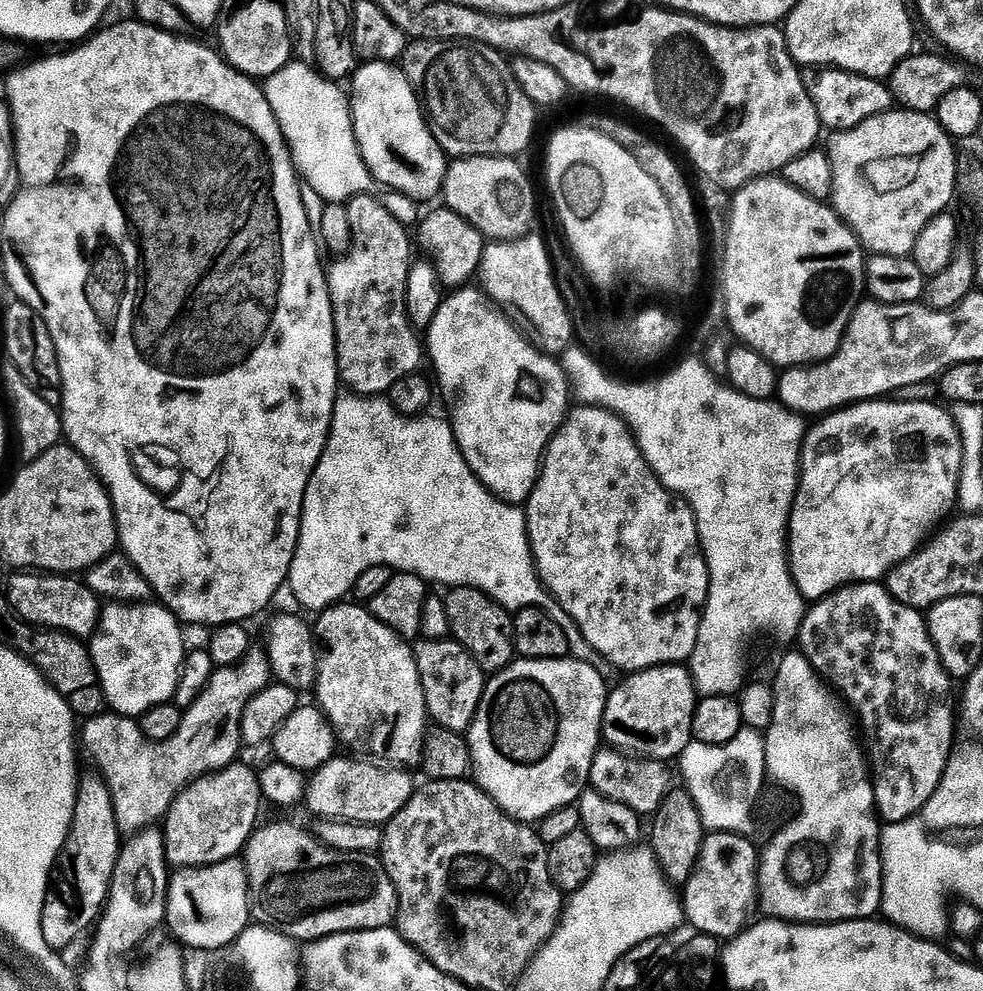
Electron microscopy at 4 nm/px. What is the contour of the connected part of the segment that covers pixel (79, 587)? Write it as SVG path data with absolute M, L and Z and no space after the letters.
M24 570L12 574L8 580L6 595L12 603L12 611L28 624L50 628L54 632L67 632L69 636L88 638L95 633L102 611L101 601L88 589L87 583L68 574L33 574Z

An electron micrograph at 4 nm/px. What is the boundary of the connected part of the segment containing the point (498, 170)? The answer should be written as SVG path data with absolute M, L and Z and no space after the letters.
M465 156L453 159L444 179L443 203L466 218L466 222L473 224L489 241L517 240L519 236L529 235L531 228L528 227L536 212L536 196L532 193L532 184L527 174L516 163L515 159L507 156Z

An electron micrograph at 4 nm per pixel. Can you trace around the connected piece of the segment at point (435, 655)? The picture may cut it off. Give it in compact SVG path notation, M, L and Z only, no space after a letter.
M420 638L415 641L414 651L418 678L422 682L431 723L435 727L445 728L451 732L467 733L482 702L486 683L485 672L455 638L442 640Z

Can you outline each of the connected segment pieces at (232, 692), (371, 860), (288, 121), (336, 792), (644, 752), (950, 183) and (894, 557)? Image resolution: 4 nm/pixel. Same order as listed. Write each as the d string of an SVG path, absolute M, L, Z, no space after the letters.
M253 650L248 656L235 664L233 668L216 668L210 682L202 694L183 713L181 725L168 741L156 743L144 736L135 719L119 714L96 716L82 724L82 748L92 755L94 763L100 767L99 775L112 791L112 801L116 807L116 820L124 834L137 834L159 825L172 809L172 804L180 797L181 792L191 787L196 780L221 772L237 759L242 752L240 742L240 719L250 702L273 679L272 667L263 651Z
M268 824L257 827L248 839L242 859L248 870L251 919L297 942L322 940L339 932L389 927L396 919L396 887L390 882L381 857L339 852L322 843L309 829L308 832L296 824Z
M289 62L278 74L267 77L264 96L274 110L278 126L292 152L292 163L299 179L308 184L324 202L347 202L354 196L377 191L356 141L352 125L352 106L339 83L321 74L313 65Z
M329 758L322 767L315 769L311 773L310 779L306 784L306 805L314 815L320 816L324 822L343 822L345 824L374 824L383 826L389 820L394 818L394 814L398 814L398 810L402 810L410 802L414 791L414 783L408 777L407 771L401 770L396 766L383 766L379 768L379 763L368 762L372 764L363 764L363 759L352 758L356 760L336 760L337 758Z
M663 664L625 675L608 693L604 707L603 743L609 749L632 758L675 761L686 750L686 746L693 743L692 727L697 703L698 693L692 681L692 673L684 664Z
M893 110L866 118L866 122L845 132L833 132L830 139L832 141L826 145L828 157L834 166L834 190L830 204L836 215L851 228L869 253L911 257L918 234L922 234L924 227L934 217L947 213L952 195L957 195L957 145L953 137L949 136L935 115Z
M881 398L869 400L862 404L854 404L825 415L819 422L813 423L816 424L813 428L811 425L807 429L802 449L803 494L797 495L792 504L792 518L788 521L788 563L792 565L792 581L798 586L798 590L803 594L805 601L822 600L828 593L851 585L853 582L883 581L896 565L902 563L903 560L909 560L929 539L930 533L941 523L939 520L952 507L953 509L957 507L959 474L963 462L963 443L960 441L959 430L952 420L951 411L947 407L939 408L936 404L927 404L924 400L916 400L913 404L888 403L892 402Z

